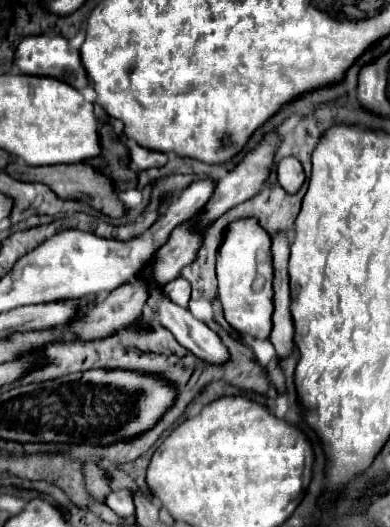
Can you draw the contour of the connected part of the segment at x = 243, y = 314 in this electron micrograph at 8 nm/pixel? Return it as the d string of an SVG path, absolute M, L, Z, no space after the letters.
M239 218L229 226L225 242L217 254L217 278L225 320L239 334L269 338L273 314L273 256L271 236L257 218Z

